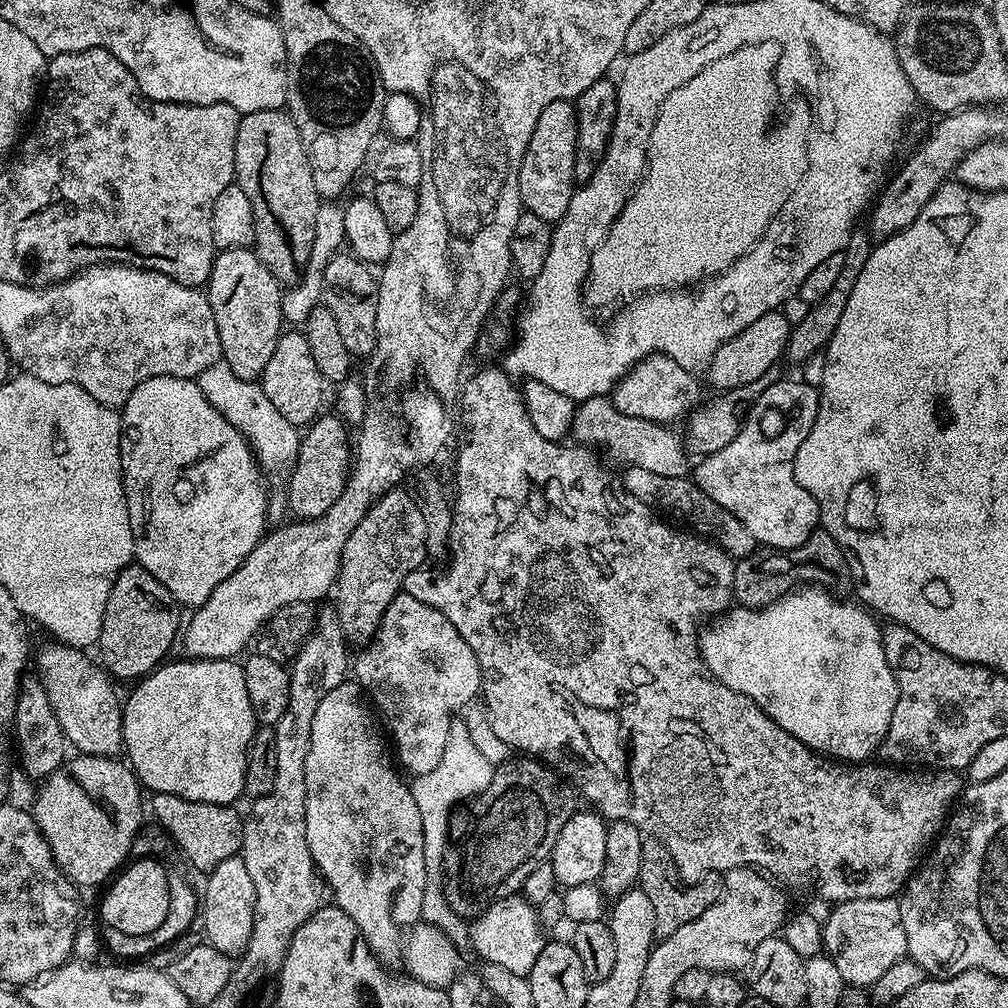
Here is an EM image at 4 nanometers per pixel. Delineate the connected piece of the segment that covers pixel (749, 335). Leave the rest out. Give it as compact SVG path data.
M777 310L762 314L758 322L746 326L734 338L730 338L713 352L708 364L708 380L716 390L741 388L755 380L761 380L767 372L773 371L788 351L788 339L792 336L793 325L786 322L783 311Z

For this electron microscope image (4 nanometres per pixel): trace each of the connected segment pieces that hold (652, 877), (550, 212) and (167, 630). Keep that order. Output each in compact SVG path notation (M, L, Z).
M645 838L642 842L638 886L644 891L646 898L650 898L654 906L654 926L656 935L660 938L674 934L674 930L686 926L686 922L694 922L694 918L706 914L706 910L710 910L710 906L714 906L714 902L720 900L724 890L723 879L716 874L705 876L703 880L697 880L685 886L670 850L666 850L666 846L660 840L651 838Z
M570 100L550 102L546 110L542 110L542 118L534 126L534 134L526 146L526 154L520 163L520 203L527 211L538 214L538 218L549 222L560 222L569 215L568 207L572 204L572 184L576 179L576 143L578 142L578 126L576 125L576 105Z
M135 562L123 568L110 590L110 598L106 598L98 641L98 649L104 655L103 667L117 681L136 682L147 676L167 657L164 655L171 650L172 643L175 640L177 643L182 628L179 611L181 609L170 590L166 590L166 586L162 586L162 582L158 582L150 570Z

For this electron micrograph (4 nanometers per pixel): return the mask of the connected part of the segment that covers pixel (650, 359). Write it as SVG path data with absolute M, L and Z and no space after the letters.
M653 352L637 361L634 367L614 385L610 399L619 412L634 418L672 422L668 420L676 420L681 415L681 419L701 403L700 384L688 371L685 365L679 364L671 356L663 352Z

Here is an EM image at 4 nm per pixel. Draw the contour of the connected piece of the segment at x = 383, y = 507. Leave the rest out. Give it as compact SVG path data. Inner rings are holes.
M390 491L372 503L362 522L354 526L340 555L340 573L336 575L334 585L334 607L344 639L352 646L364 646L371 641L390 602L405 587L404 579L429 559L424 511L407 491L400 491Z

